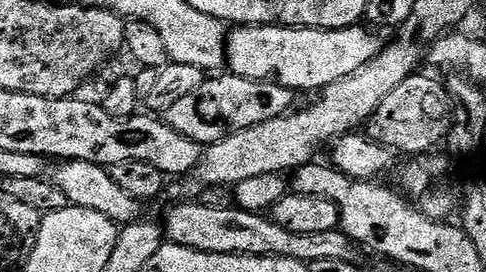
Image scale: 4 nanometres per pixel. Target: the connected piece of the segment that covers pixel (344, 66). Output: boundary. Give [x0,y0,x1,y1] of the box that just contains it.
[226,25,382,93]

